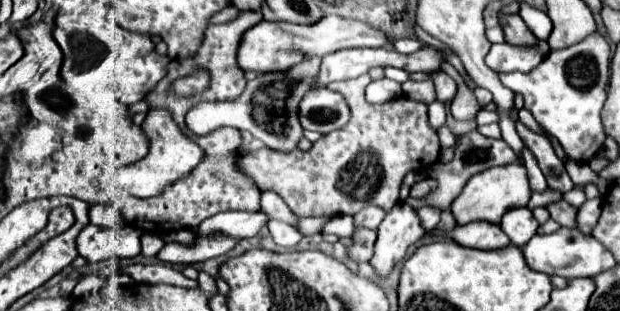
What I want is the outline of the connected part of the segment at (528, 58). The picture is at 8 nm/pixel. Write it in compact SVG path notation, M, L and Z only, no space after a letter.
M539 41L535 47L513 47L507 43L491 45L485 63L493 71L521 71L529 73L543 61L543 57L549 53L549 45L545 41Z

